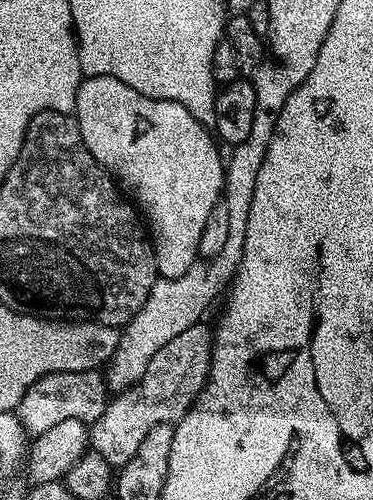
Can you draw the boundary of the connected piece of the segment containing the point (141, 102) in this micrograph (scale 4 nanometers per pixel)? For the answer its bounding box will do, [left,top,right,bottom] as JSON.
[73,75,225,279]

